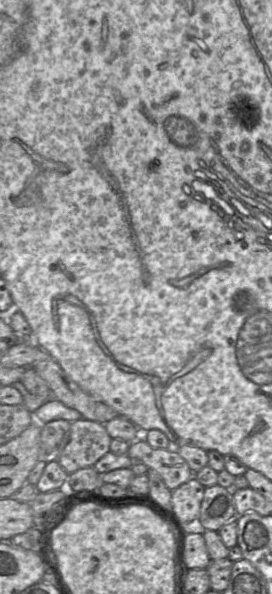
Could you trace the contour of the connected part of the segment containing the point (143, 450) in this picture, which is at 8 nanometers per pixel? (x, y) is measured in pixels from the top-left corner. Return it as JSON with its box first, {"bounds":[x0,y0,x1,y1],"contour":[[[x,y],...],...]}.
{"bounds":[127,438,194,490],"contour":[[[139,438],[130,443],[127,455],[132,463],[140,461],[149,469],[156,471],[170,490],[175,490],[194,476],[176,448],[153,448],[144,438]]]}

